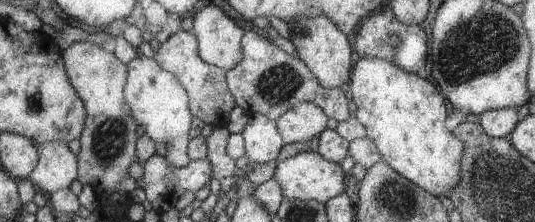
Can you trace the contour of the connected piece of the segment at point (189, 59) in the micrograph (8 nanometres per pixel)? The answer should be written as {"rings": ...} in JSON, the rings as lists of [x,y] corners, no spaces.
{"rings":[[[177,31],[159,46],[154,60],[162,67],[162,70],[171,72],[178,78],[182,88],[188,94],[189,108],[193,116],[197,116],[213,128],[227,126],[228,116],[236,106],[236,100],[228,86],[228,72],[201,59],[196,36],[190,31]]]}

